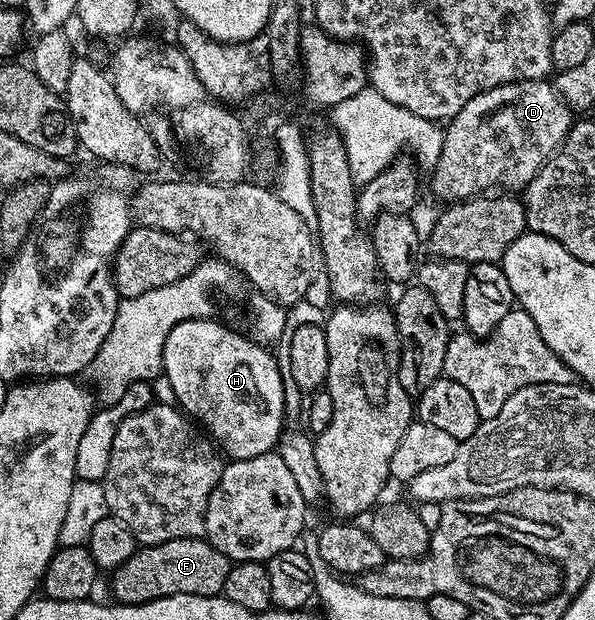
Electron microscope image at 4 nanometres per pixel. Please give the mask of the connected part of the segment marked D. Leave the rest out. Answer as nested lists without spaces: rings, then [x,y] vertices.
[[[549,80],[513,81],[500,87],[478,93],[455,117],[450,118],[442,135],[440,159],[434,164],[434,189],[443,197],[443,202],[467,201],[487,191],[494,191],[498,184],[525,187],[540,171],[544,162],[553,155],[562,140],[568,135],[576,120],[566,100],[561,97]]]

